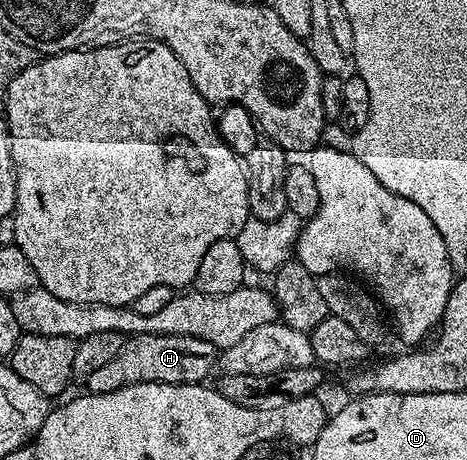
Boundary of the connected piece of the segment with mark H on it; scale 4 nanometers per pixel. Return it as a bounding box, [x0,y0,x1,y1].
[84,334,216,394]

